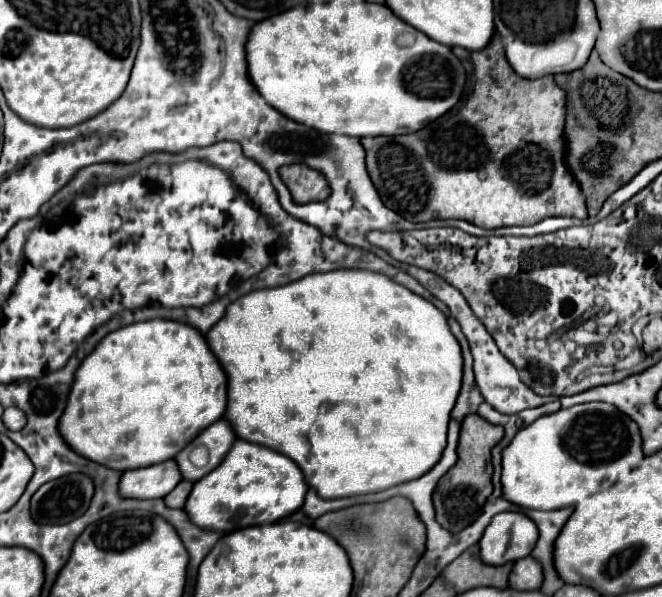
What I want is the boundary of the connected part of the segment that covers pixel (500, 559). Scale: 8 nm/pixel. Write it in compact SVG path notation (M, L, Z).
M501 512L493 516L479 540L479 558L485 564L501 566L529 556L537 542L537 526L521 512Z

